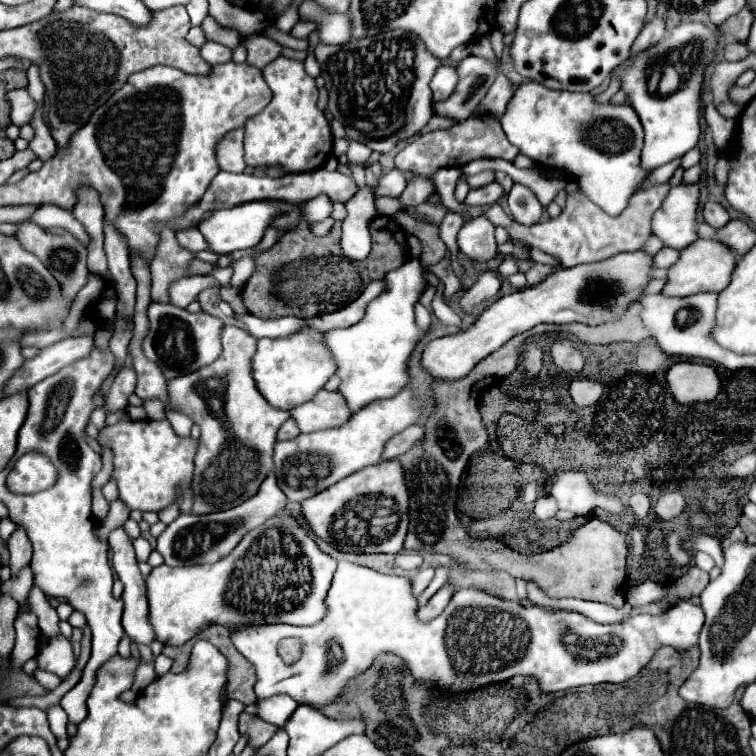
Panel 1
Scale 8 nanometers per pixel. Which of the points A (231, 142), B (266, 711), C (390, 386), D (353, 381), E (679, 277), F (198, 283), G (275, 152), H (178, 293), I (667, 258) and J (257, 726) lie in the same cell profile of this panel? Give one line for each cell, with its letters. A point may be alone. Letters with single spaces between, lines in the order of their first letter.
A
B
C D
E
F H
G
I
J

